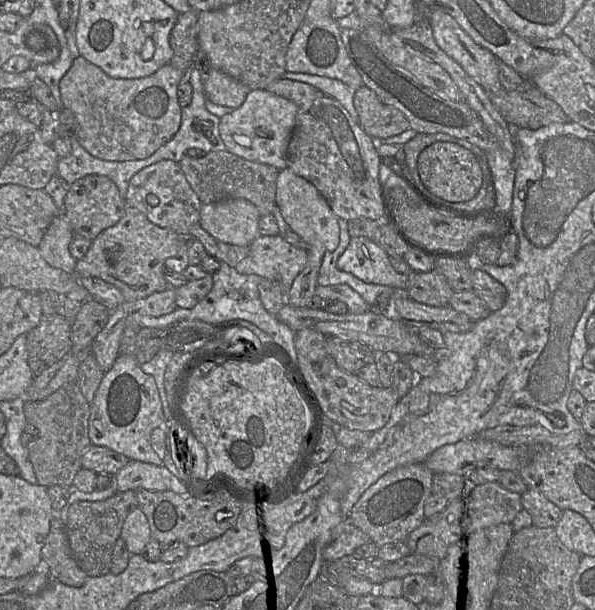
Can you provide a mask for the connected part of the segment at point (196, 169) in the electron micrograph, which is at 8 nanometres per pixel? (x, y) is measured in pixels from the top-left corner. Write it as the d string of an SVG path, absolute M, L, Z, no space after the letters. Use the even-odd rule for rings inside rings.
M227 150L210 151L201 158L184 155L179 163L202 204L243 198L254 204L261 216L272 214L276 205L276 180L280 172L276 167L246 160Z

